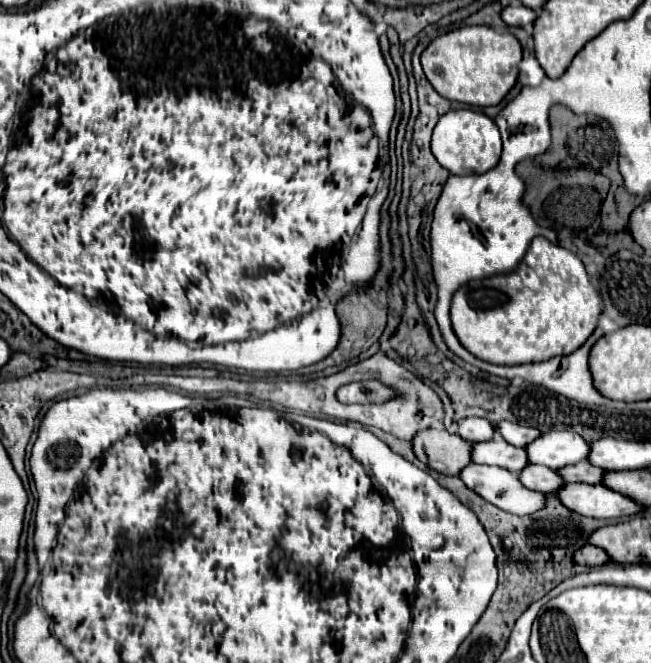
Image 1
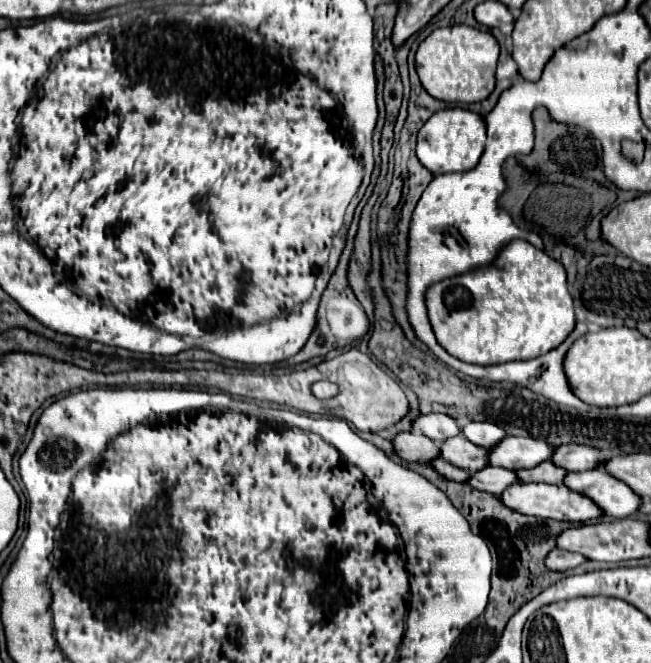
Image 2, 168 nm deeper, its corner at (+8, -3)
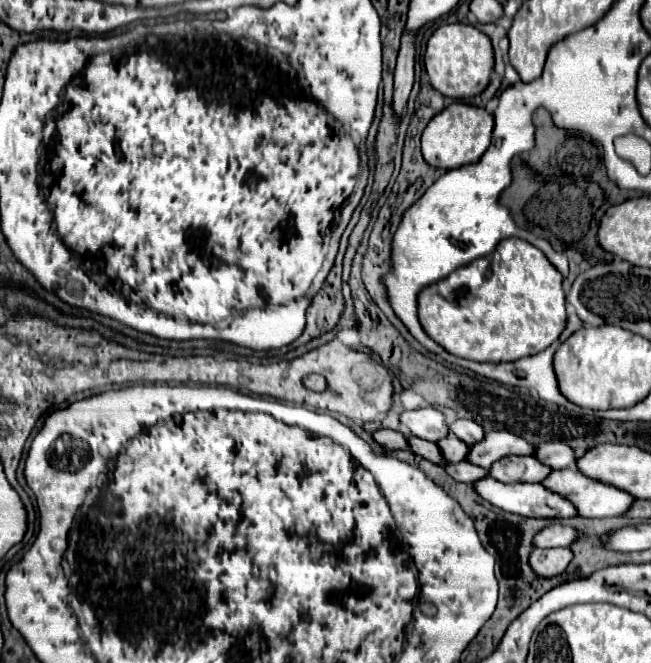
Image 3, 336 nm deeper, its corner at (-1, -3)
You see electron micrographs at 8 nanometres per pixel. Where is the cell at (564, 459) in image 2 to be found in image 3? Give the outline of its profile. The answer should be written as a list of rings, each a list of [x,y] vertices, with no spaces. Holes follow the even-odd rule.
[[[560,441],[542,443],[538,447],[538,451],[536,451],[536,457],[540,461],[544,461],[544,465],[548,465],[552,469],[566,469],[566,467],[574,467],[576,465],[574,449],[568,447],[566,443],[560,443]]]

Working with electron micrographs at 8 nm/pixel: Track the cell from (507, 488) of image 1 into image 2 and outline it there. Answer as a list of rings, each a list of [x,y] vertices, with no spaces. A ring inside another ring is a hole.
[[[435,457],[435,459],[431,461],[431,467],[433,467],[439,475],[443,475],[443,477],[447,477],[447,479],[451,479],[451,481],[467,481],[467,479],[469,479],[469,473],[467,473],[467,471],[463,471],[463,469],[455,467],[455,465],[447,463],[447,461],[443,461],[443,457]]]

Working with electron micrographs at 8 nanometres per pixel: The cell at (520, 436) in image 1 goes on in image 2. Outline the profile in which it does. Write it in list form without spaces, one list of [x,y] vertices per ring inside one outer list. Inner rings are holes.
[[[475,421],[469,423],[469,425],[461,427],[461,433],[471,443],[475,443],[479,447],[485,447],[485,449],[497,445],[505,437],[505,431],[501,427],[497,427],[495,423],[485,423],[485,421],[483,423],[475,423]]]

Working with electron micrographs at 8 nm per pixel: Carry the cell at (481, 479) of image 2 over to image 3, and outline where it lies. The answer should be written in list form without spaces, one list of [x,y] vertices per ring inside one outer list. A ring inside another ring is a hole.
[[[462,461],[462,463],[456,463],[456,465],[448,463],[446,471],[448,471],[450,477],[454,477],[456,481],[462,481],[462,483],[476,483],[476,481],[480,481],[480,479],[490,475],[488,469],[482,469],[478,465],[468,463],[468,461]]]

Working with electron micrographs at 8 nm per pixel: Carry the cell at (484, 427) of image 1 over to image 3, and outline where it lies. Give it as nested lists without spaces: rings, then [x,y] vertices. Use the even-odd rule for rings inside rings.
[[[426,407],[418,411],[404,411],[400,421],[412,435],[426,441],[440,441],[450,433],[446,415],[434,407]]]

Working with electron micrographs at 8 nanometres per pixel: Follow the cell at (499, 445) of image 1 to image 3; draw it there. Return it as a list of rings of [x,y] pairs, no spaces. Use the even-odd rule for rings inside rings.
[[[450,433],[448,437],[444,437],[444,441],[438,441],[444,459],[448,463],[458,463],[458,461],[466,461],[468,453],[470,453],[470,445],[466,445],[464,441],[460,441],[454,433]]]

